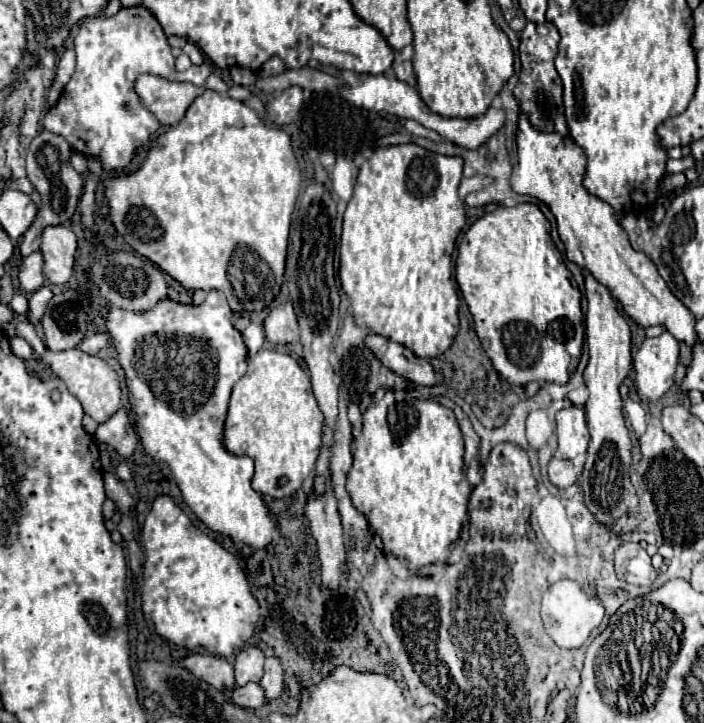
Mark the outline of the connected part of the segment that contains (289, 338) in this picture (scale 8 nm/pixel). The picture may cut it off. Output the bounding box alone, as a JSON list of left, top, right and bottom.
[263,301,299,345]

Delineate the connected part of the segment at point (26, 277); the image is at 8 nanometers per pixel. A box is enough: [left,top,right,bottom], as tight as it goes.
[19,251,43,293]

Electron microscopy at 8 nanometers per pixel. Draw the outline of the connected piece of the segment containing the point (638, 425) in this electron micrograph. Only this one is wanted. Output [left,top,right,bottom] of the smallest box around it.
[623,398,646,437]

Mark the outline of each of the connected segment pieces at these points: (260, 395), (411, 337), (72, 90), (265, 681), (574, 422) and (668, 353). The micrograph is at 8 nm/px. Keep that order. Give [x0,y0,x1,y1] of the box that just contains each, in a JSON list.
[[225,349,325,499],[339,143,466,359],[43,5,211,171],[259,657,283,701],[557,405,589,459],[633,333,679,403]]

